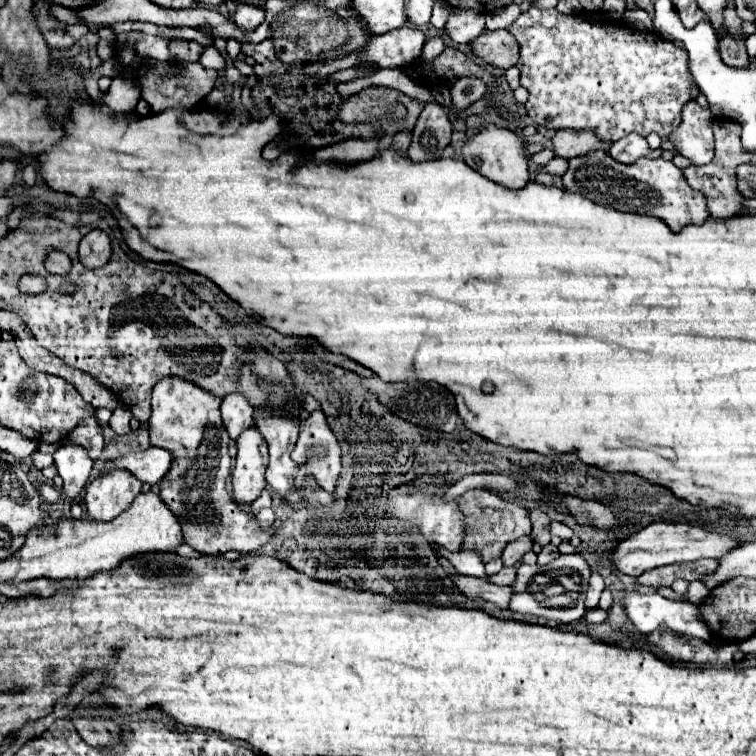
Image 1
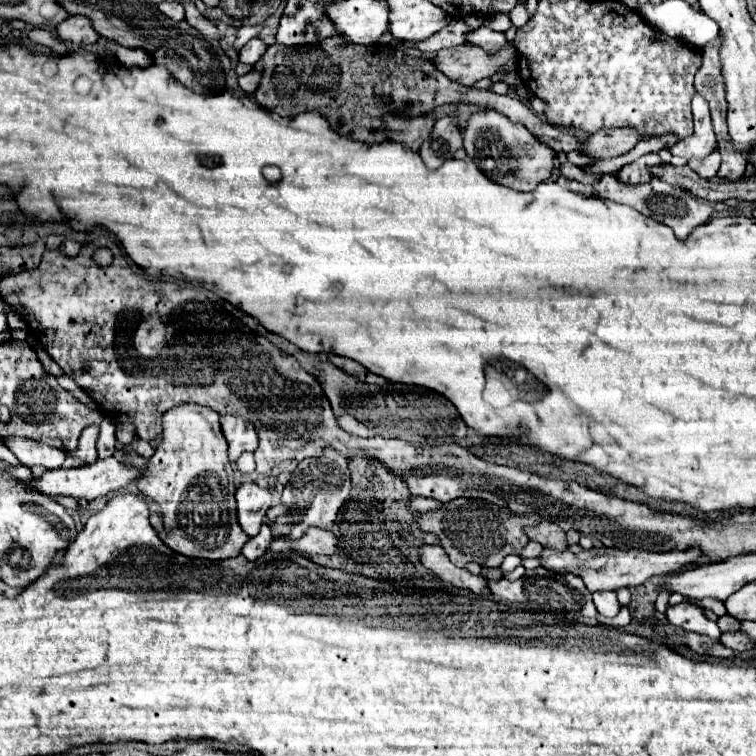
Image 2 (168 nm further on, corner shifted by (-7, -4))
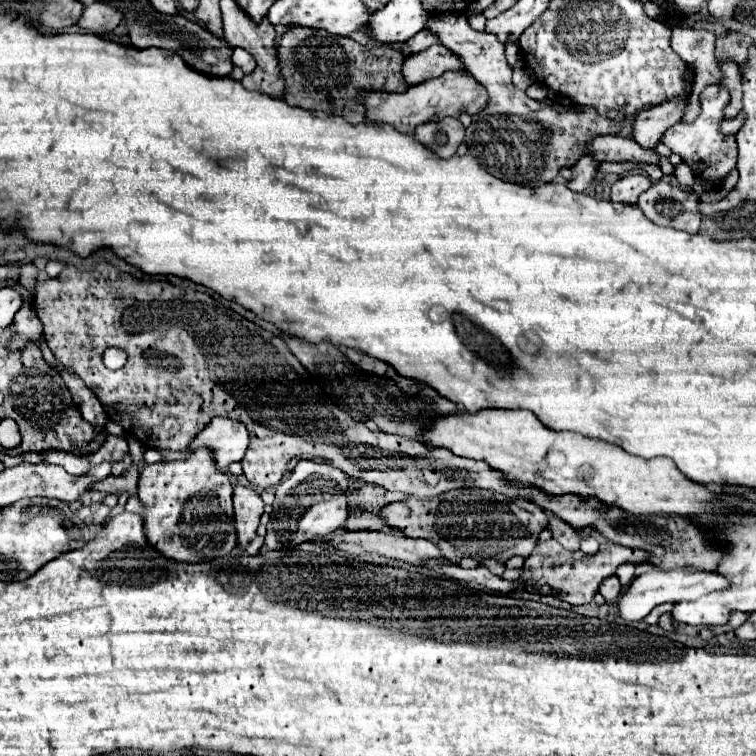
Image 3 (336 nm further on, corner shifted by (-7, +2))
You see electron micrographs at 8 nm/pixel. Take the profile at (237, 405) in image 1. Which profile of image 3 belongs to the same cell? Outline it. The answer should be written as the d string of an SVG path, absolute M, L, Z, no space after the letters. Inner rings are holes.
M217 416L213 418L191 442L187 452L197 448L209 448L219 470L225 470L231 462L239 462L249 446L247 428L231 418Z

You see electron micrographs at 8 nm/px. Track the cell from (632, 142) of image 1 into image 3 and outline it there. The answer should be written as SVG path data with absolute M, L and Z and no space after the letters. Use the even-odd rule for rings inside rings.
M625 174L613 184L611 200L623 202L623 204L637 204L639 194L645 192L649 186L651 186L651 180L647 174Z

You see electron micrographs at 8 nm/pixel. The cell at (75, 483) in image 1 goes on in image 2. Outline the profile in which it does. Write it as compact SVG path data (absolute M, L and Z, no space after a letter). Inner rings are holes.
M91 426L87 430L83 430L79 444L73 452L69 452L73 458L83 460L85 464L97 462L97 450L95 450L95 442L97 442L97 434L99 434L99 426Z

